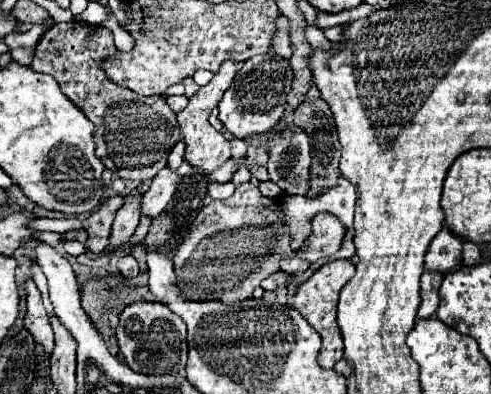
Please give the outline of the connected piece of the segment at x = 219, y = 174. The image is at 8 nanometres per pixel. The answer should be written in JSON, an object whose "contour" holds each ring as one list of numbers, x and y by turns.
{"contour":[[227,161,227,163,223,163,219,169,215,169,215,171,209,171,207,175,209,175,209,179,211,179,211,181,225,183,225,181,231,181,231,175,233,175,233,171,235,171,235,165,233,165,233,161]]}

